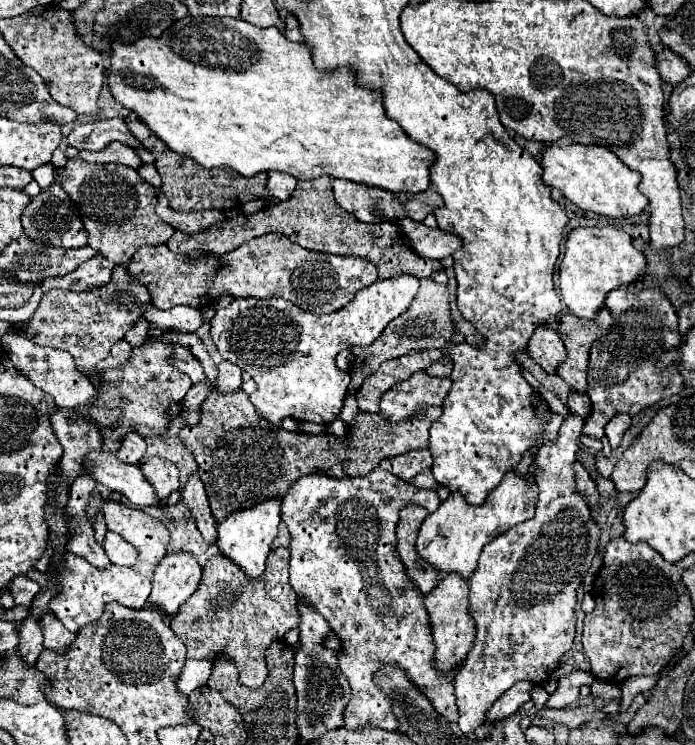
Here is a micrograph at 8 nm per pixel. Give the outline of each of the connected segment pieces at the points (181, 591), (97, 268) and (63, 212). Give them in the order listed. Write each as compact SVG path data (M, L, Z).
M170 552L156 566L148 602L160 604L166 616L174 616L180 604L196 592L200 580L202 566L190 552Z
M98 254L92 260L80 264L72 274L62 276L62 278L54 278L54 280L44 280L44 292L48 292L50 288L68 288L68 290L88 290L100 284L108 284L110 276L112 276L114 264Z
M52 182L46 190L30 200L30 204L22 210L22 226L24 234L40 244L52 244L62 248L82 248L88 244L88 232L84 230L80 214L60 182Z

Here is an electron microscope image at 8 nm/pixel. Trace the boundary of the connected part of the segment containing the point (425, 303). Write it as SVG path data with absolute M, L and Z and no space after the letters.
M422 278L420 280L420 288L418 294L414 296L414 302L410 304L408 312L404 312L396 320L392 320L392 324L388 324L388 328L384 328L384 332L368 346L356 346L352 348L354 354L354 362L352 362L352 384L350 390L360 388L360 384L364 382L366 376L374 374L382 362L386 360L394 360L398 356L404 354L414 354L414 352L424 352L424 350L444 350L454 334L454 322L450 316L450 302L448 302L448 288L444 284L436 284L430 278Z

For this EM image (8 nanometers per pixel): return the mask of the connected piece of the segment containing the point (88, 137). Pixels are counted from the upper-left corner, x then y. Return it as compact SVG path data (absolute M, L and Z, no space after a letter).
M110 118L110 120L94 120L88 124L80 124L68 134L70 146L78 150L100 150L110 142L122 142L134 150L142 150L144 146L134 138L134 134L126 128L124 118Z

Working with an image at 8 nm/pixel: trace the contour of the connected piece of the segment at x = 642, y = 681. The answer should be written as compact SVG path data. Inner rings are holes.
M663 670L653 676L632 676L622 682L622 701L617 713L621 714L626 712L637 694L643 691L651 691L656 685L662 672Z

